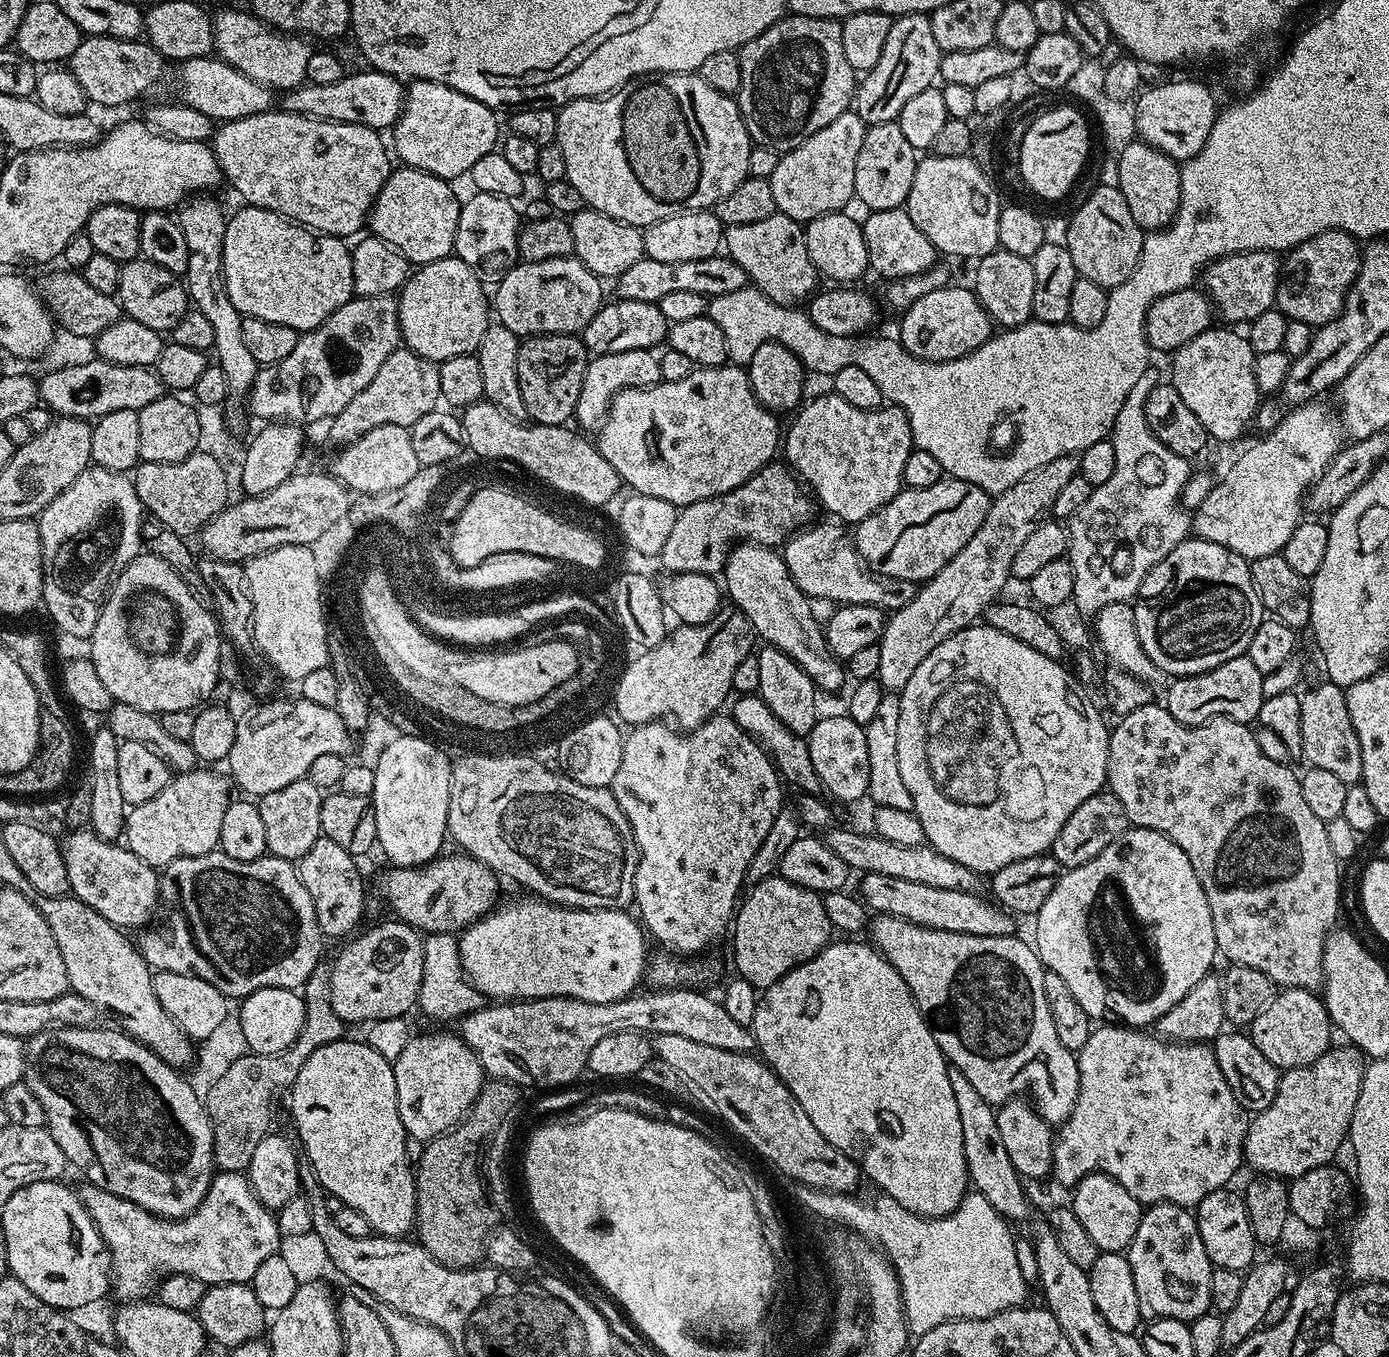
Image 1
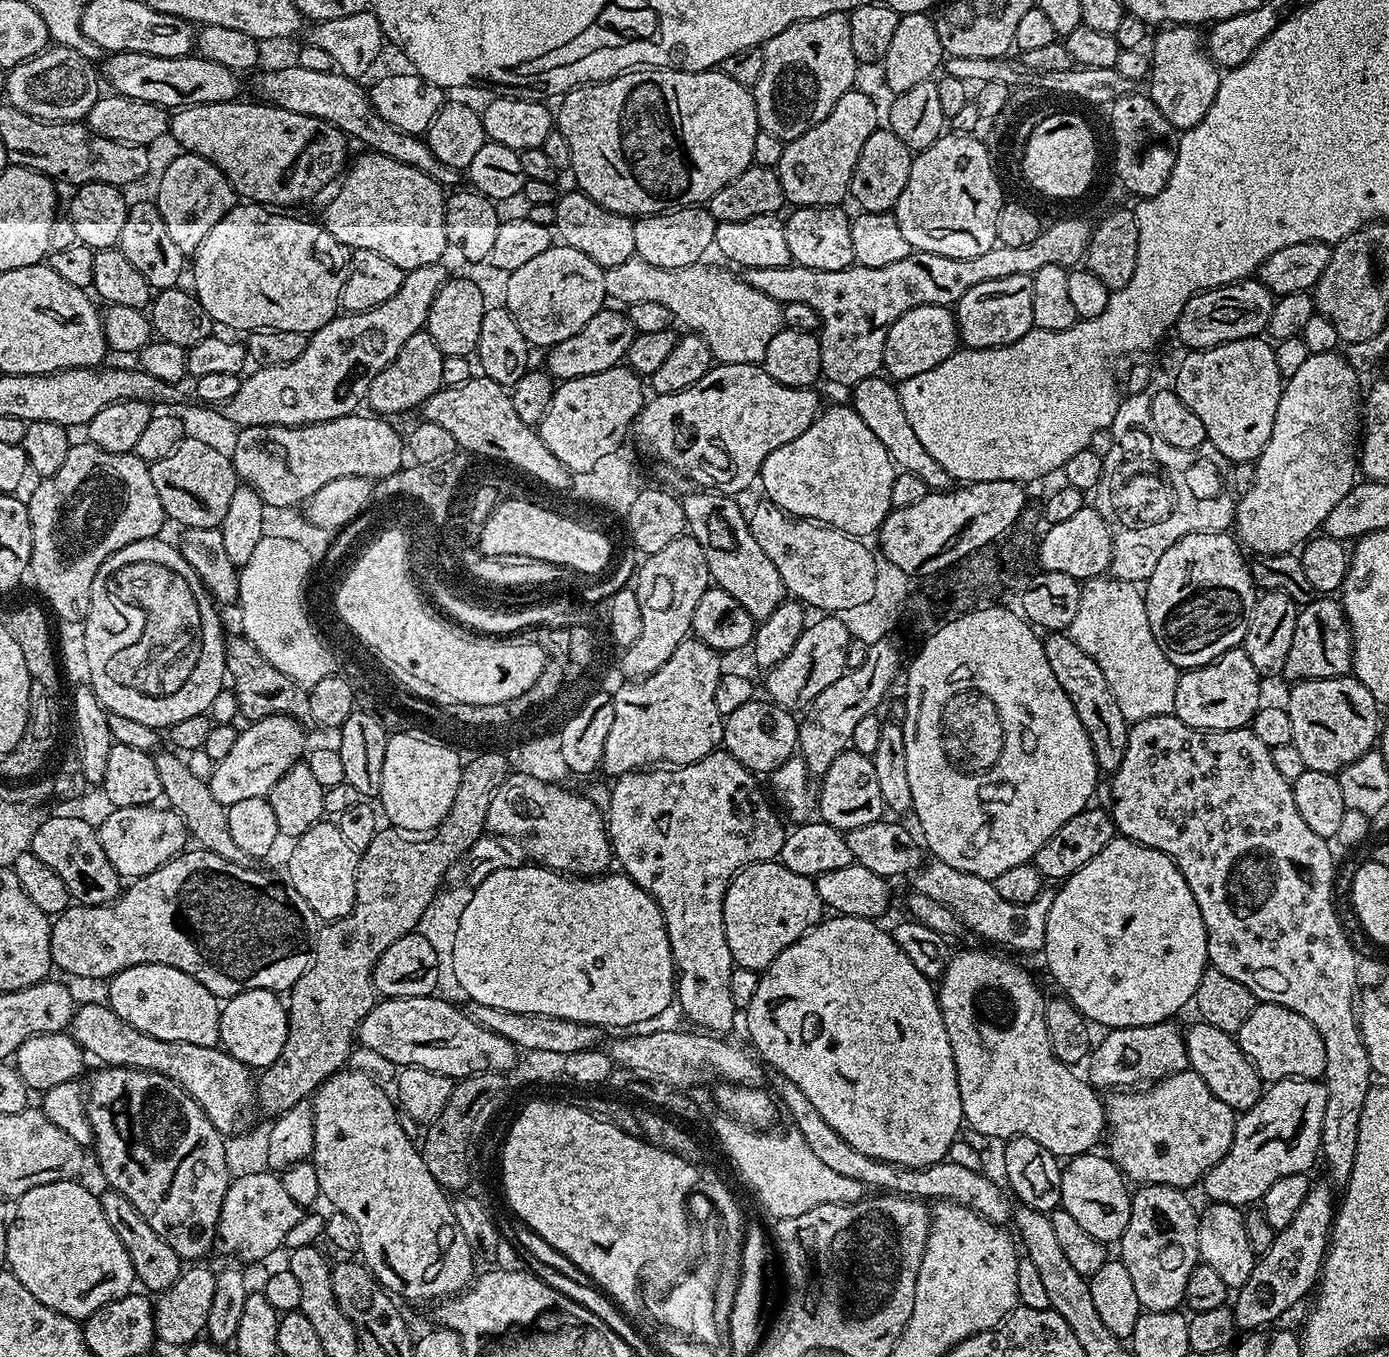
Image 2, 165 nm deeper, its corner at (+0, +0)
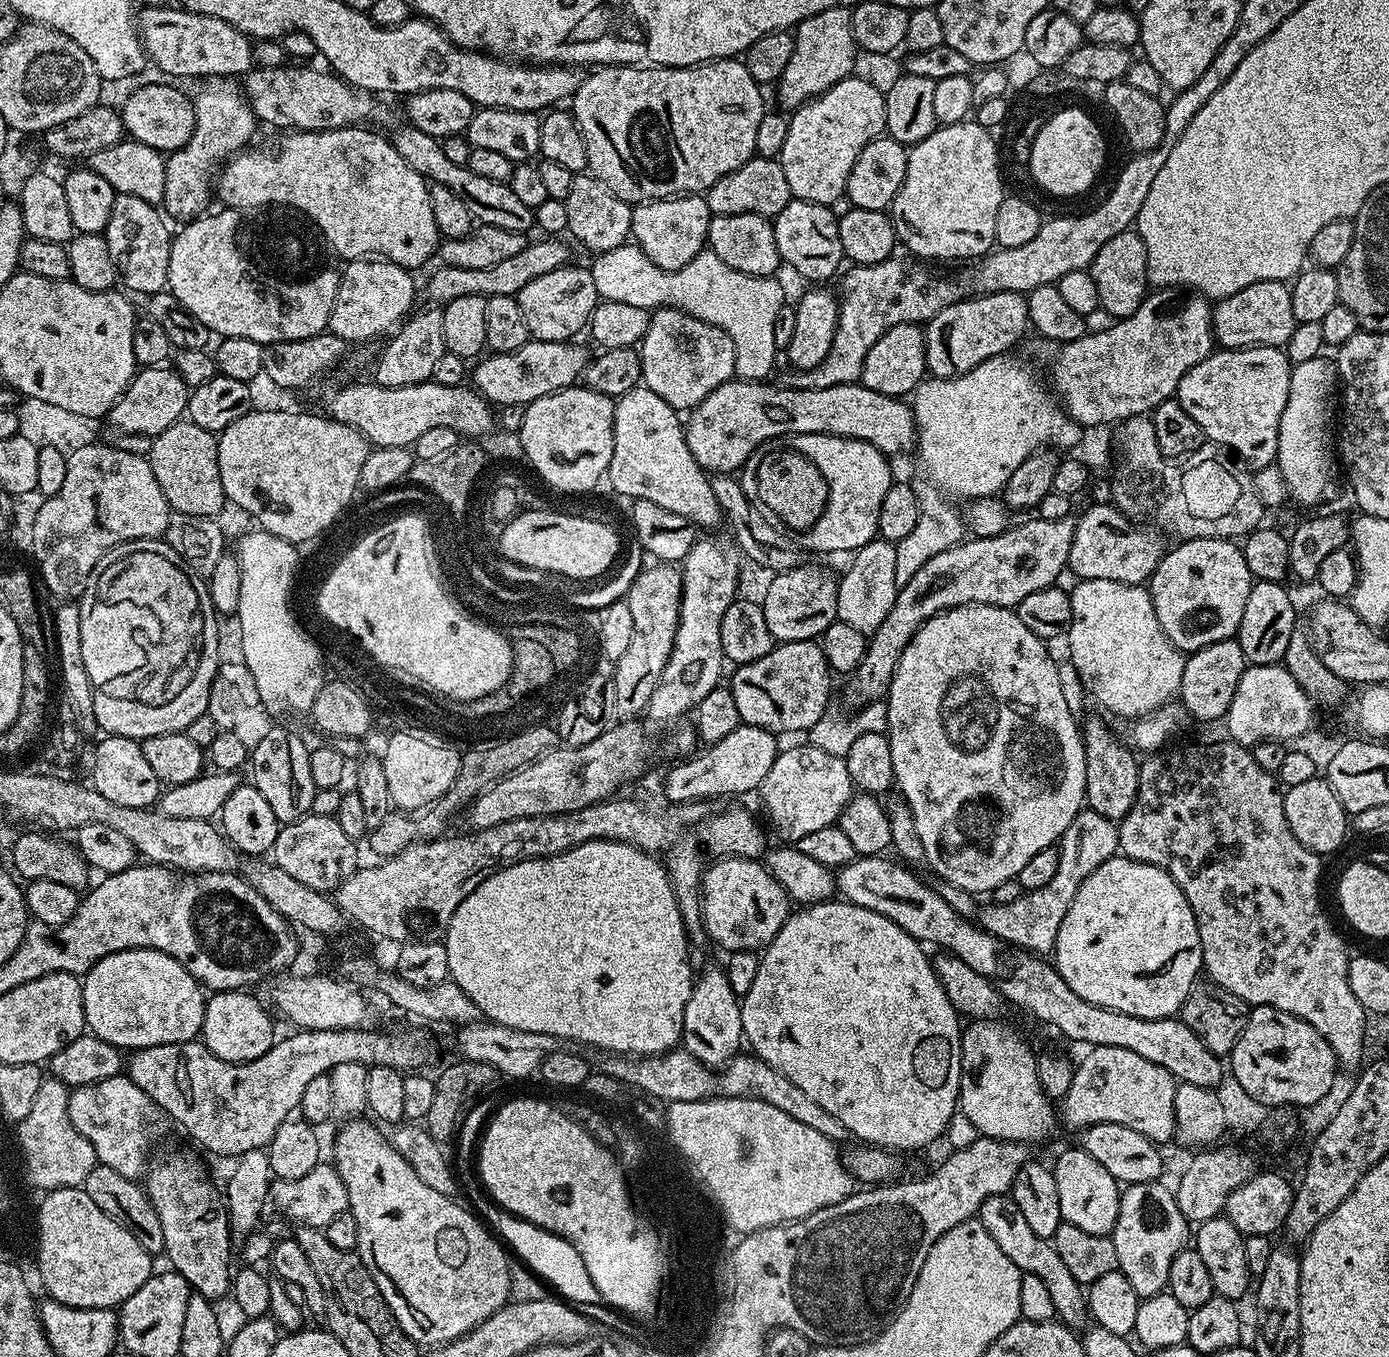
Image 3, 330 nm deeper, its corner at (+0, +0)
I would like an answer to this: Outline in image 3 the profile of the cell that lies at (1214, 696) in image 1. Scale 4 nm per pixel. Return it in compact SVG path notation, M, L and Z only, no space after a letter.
M1239 639L1214 642L1210 646L1199 648L1184 661L1179 703L1184 703L1185 710L1196 720L1223 721L1230 710L1230 702L1234 702L1234 690L1238 690L1238 682L1245 667L1246 661Z

